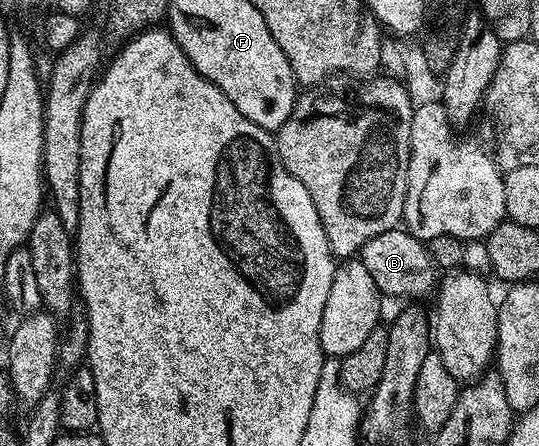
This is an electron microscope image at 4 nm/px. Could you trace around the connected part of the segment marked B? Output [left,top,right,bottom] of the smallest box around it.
[359,226,439,302]

